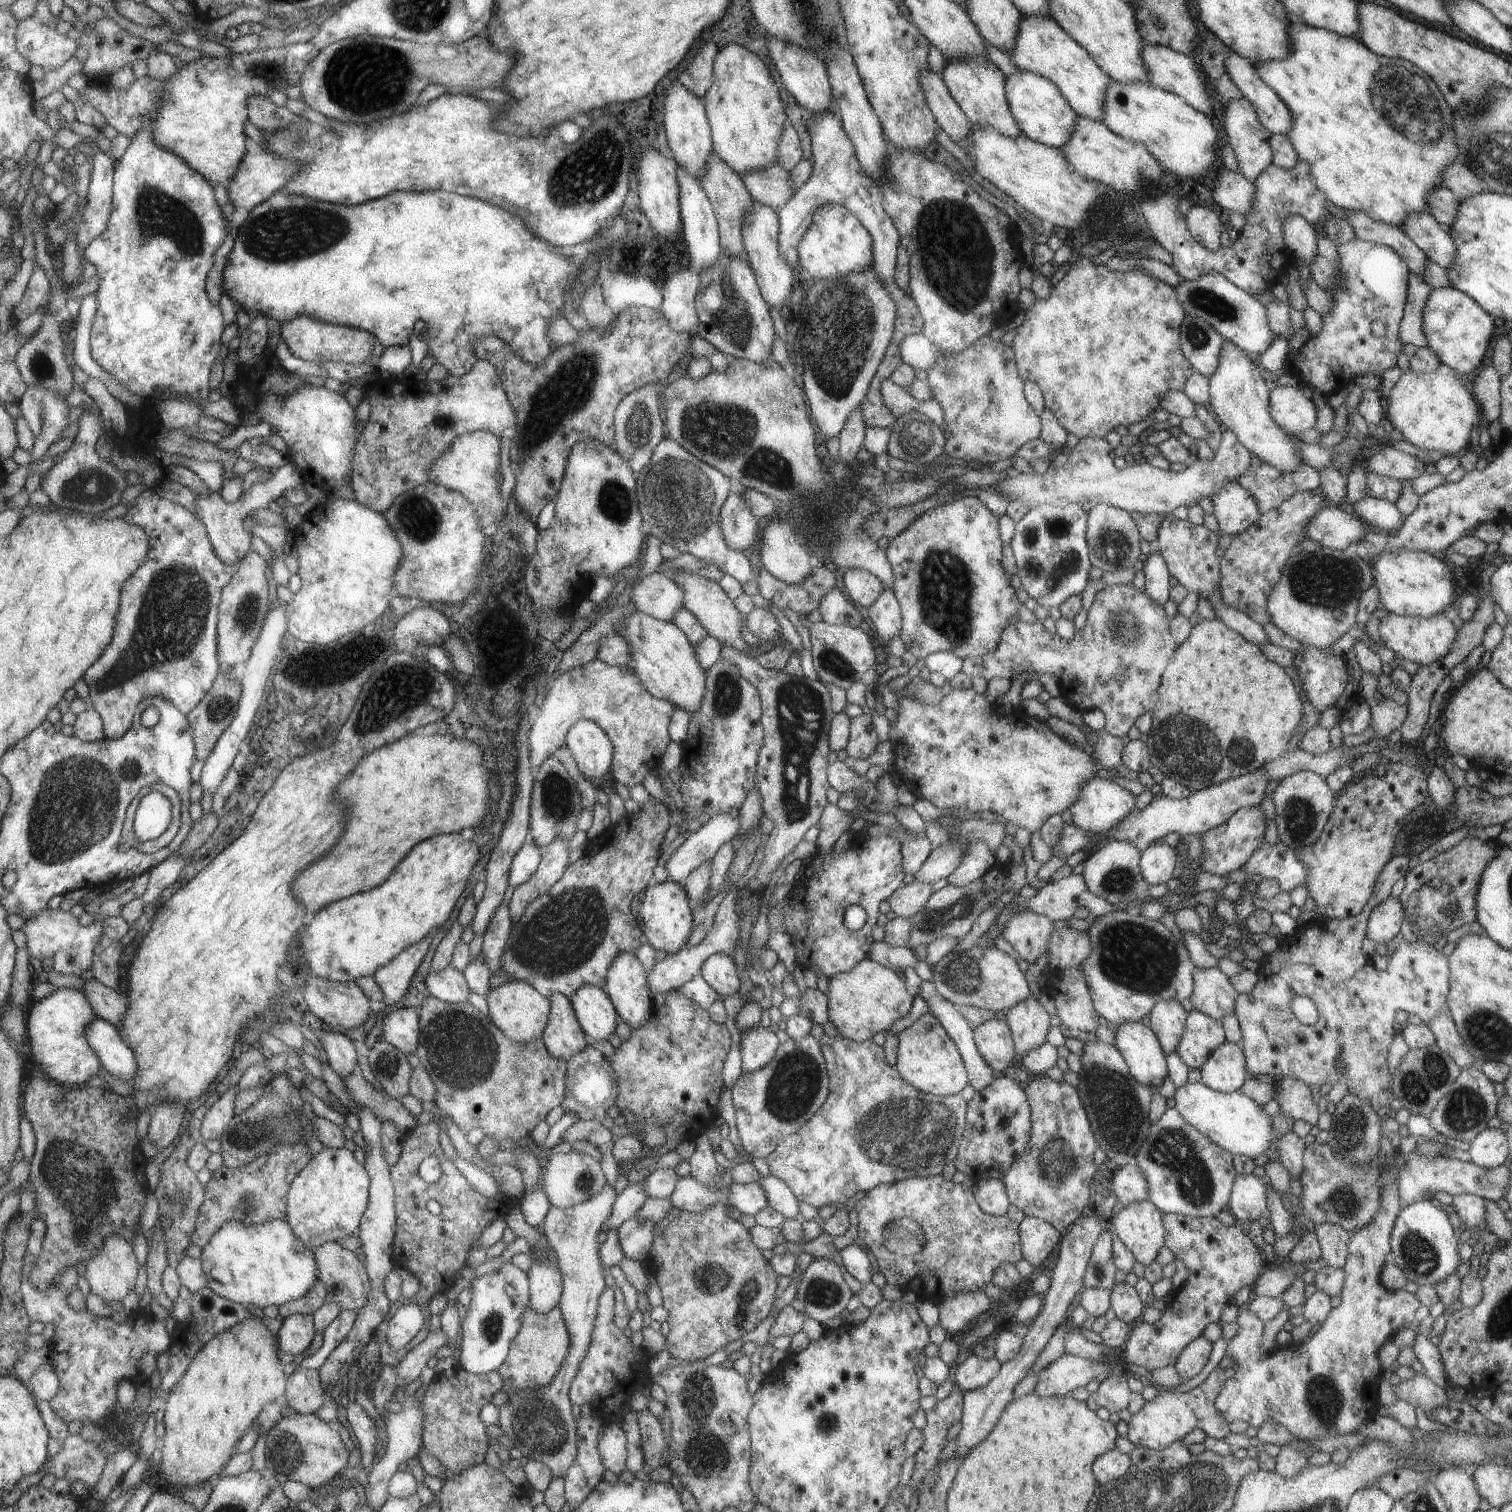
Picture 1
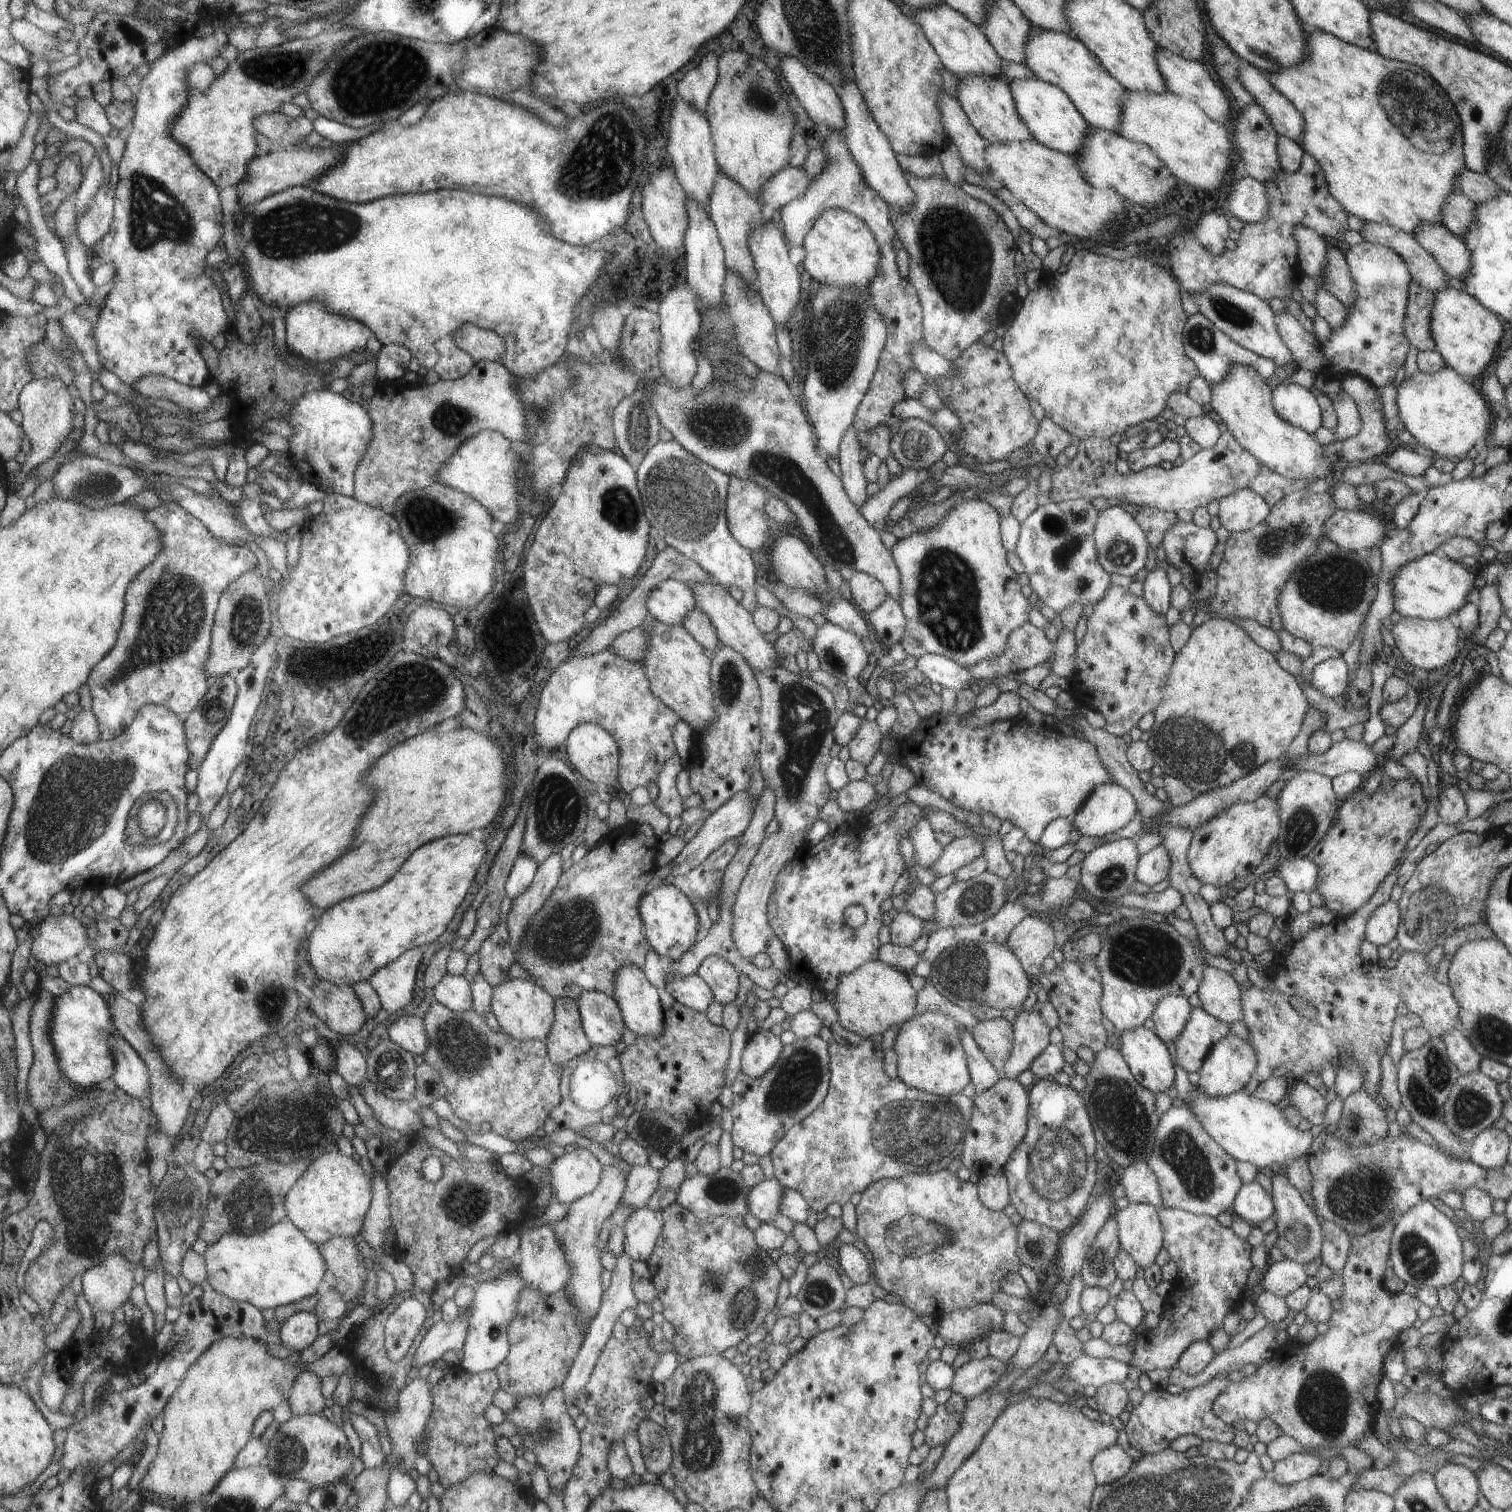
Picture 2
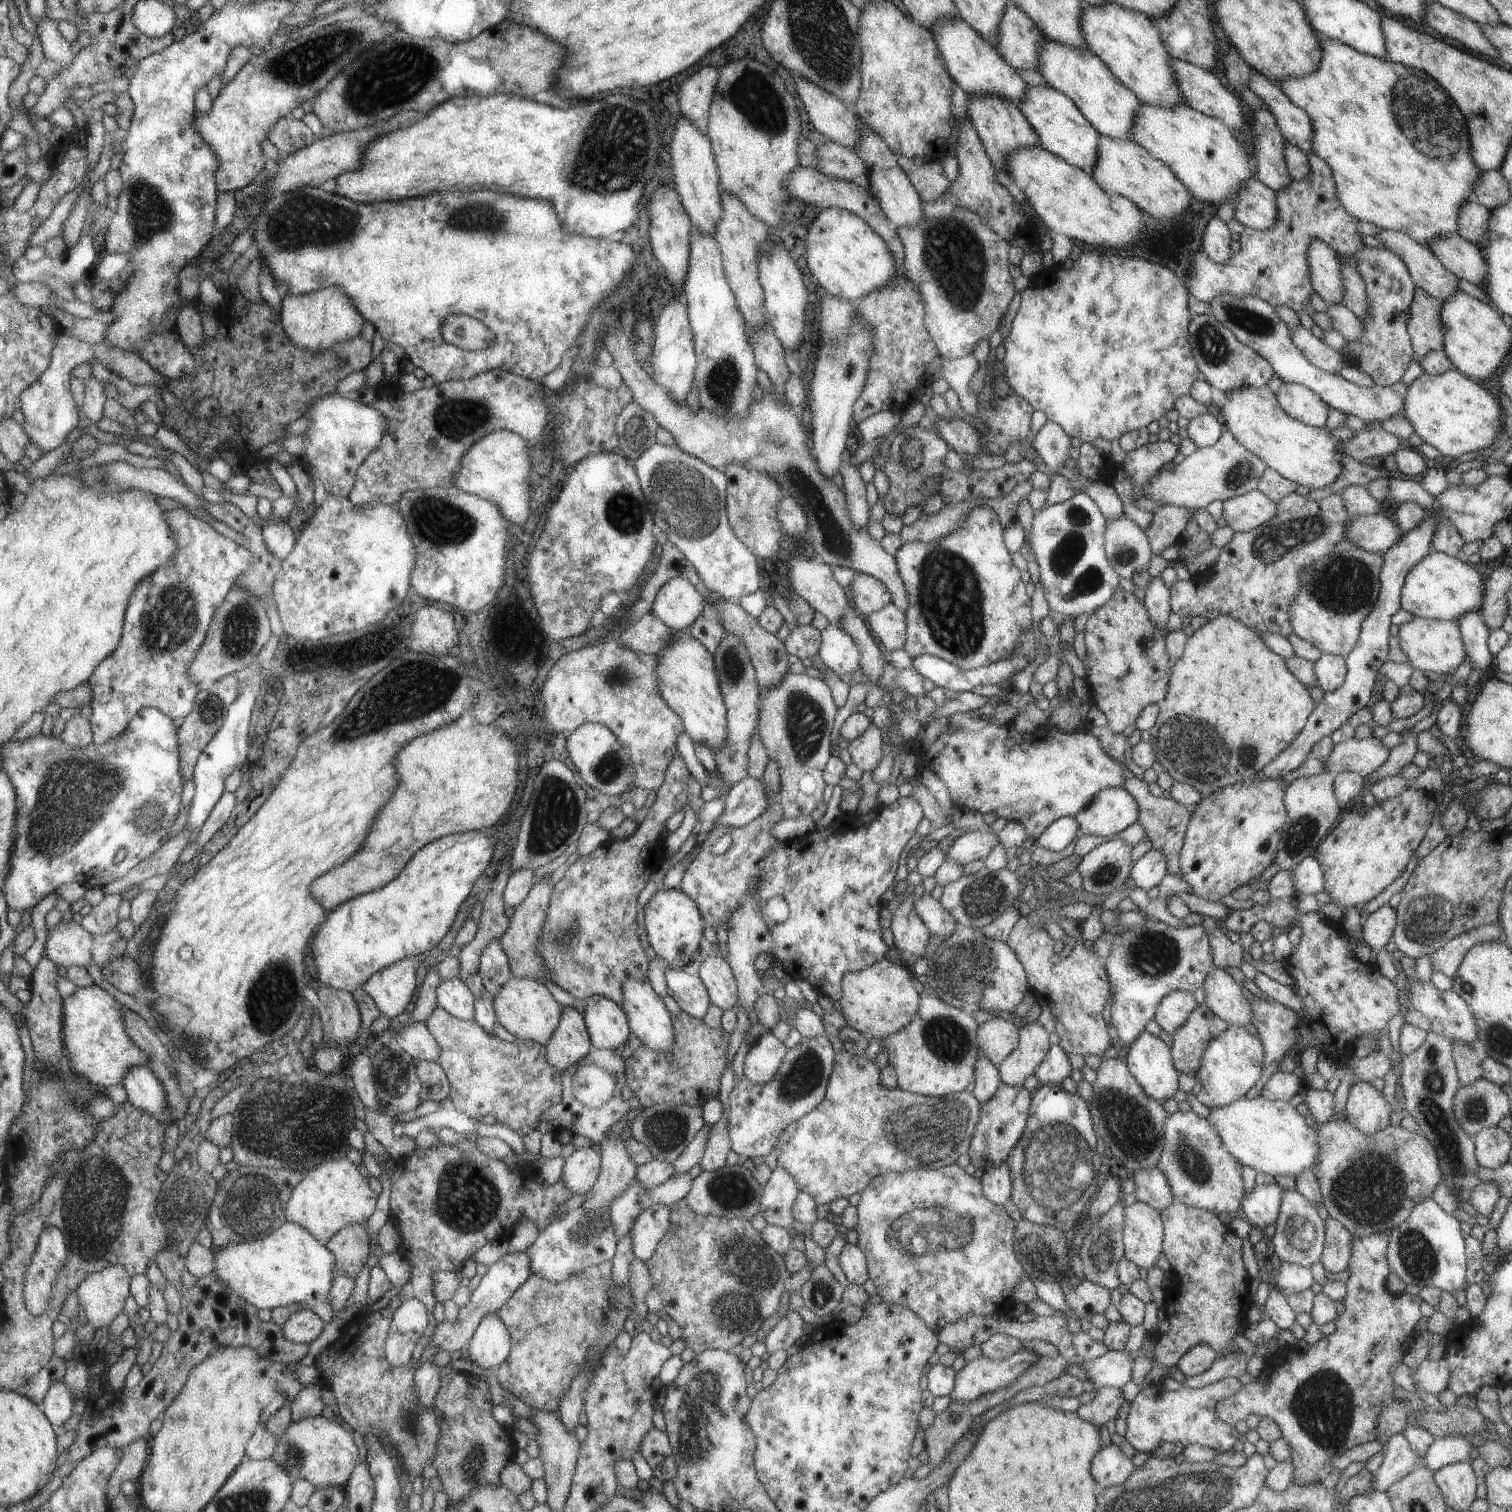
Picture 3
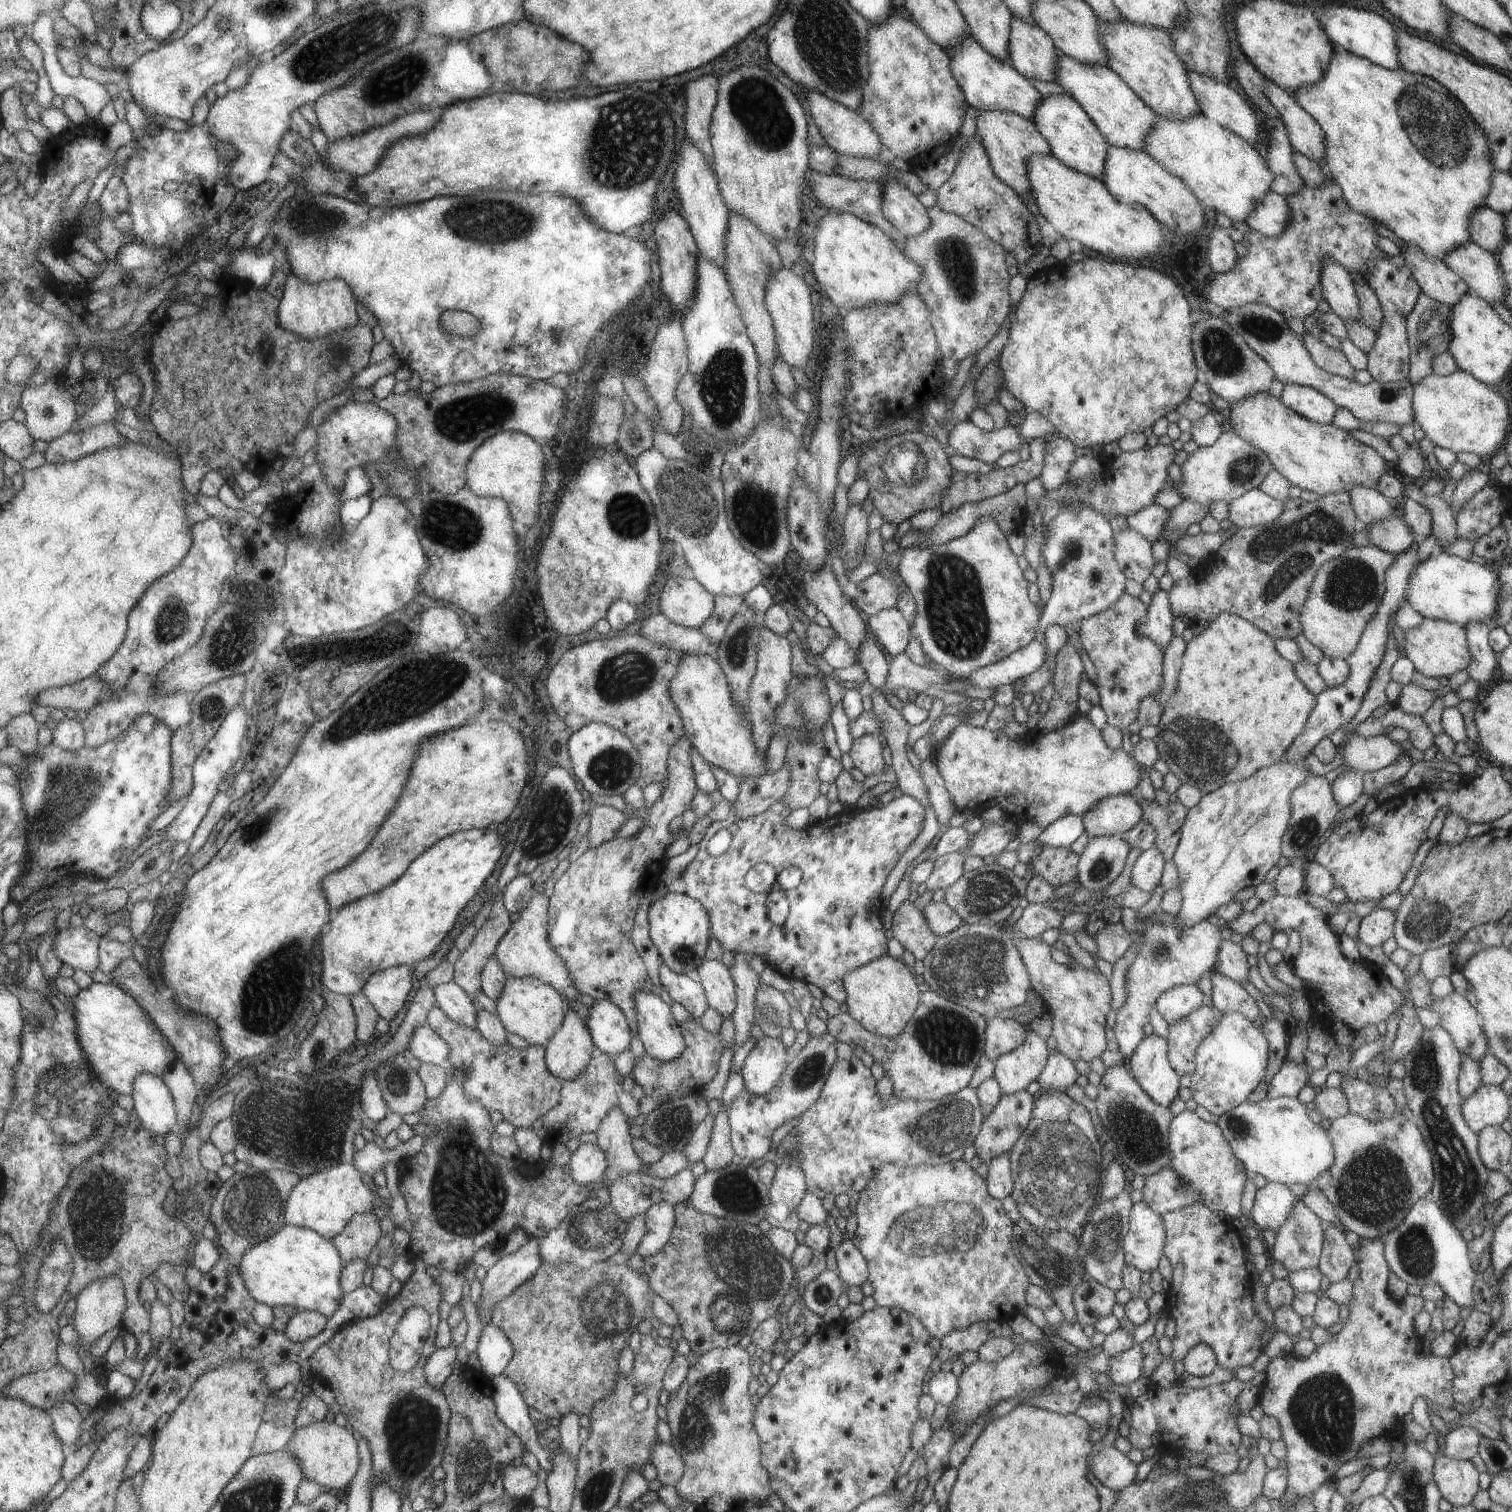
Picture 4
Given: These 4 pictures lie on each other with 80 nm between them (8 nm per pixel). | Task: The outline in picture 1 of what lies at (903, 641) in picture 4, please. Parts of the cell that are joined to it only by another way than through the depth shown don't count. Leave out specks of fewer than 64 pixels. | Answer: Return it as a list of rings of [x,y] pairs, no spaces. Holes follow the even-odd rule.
[[[883,587],[876,602],[866,611],[867,622],[871,624],[872,630],[875,630],[875,633],[881,637],[883,642],[888,643],[891,636],[899,634],[902,615],[892,590]]]

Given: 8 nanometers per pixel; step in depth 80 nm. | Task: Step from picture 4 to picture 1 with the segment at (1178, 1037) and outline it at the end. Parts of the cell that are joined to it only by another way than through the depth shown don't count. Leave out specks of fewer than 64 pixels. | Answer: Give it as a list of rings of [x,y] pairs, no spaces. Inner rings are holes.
[[[1192,1009],[1184,1024],[1176,1053],[1187,1068],[1200,1069],[1208,1057],[1224,1043],[1224,1025],[1204,1013]]]

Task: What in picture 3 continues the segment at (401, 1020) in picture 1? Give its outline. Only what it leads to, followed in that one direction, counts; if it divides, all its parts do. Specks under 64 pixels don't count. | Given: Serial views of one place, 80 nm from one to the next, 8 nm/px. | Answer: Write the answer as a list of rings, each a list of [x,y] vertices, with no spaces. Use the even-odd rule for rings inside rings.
[[[415,1022],[403,1027],[395,1035],[394,1041],[402,1047],[411,1057],[419,1061],[436,1062],[443,1052],[440,1041],[429,1031],[426,1022]]]

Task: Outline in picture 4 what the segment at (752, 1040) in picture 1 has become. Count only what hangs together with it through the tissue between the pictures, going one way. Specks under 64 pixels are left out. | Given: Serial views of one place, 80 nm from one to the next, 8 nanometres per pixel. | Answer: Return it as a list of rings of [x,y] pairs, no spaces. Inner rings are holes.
[[[763,1037],[759,1040],[747,1054],[741,1066],[741,1077],[743,1078],[743,1089],[755,1096],[765,1096],[765,1092],[773,1089],[773,1086],[779,1084],[781,1074],[785,1072],[783,1060],[787,1062],[787,1056],[783,1054],[783,1044],[778,1038]]]

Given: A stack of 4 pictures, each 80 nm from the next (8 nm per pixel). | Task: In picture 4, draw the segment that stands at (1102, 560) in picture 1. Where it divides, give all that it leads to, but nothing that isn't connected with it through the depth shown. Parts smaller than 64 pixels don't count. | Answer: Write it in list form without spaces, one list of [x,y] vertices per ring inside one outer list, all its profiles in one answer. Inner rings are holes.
[[[1131,528],[1113,532],[1113,557],[1126,580],[1143,584],[1151,574],[1154,560],[1149,542]]]

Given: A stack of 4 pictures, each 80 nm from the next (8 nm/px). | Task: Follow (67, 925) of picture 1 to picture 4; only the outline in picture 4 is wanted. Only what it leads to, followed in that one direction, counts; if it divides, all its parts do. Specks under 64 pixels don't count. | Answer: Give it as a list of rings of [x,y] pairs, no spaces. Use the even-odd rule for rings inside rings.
[[[84,925],[80,927],[70,926],[66,930],[61,929],[57,940],[55,940],[55,952],[61,958],[62,963],[67,964],[74,971],[83,971],[91,974],[101,968],[99,950],[103,936],[96,931],[89,930]]]

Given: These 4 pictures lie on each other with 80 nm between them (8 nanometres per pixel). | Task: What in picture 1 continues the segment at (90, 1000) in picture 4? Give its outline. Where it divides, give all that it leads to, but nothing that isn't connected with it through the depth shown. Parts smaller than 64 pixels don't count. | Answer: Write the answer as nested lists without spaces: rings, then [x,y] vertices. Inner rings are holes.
[[[59,988],[45,1000],[32,1005],[25,1022],[34,1062],[41,1064],[43,1070],[61,1084],[86,1084],[89,1078],[105,1069],[101,1056],[89,1042],[89,1026],[99,1018],[93,1002],[89,1002],[89,996],[85,996],[81,988]]]

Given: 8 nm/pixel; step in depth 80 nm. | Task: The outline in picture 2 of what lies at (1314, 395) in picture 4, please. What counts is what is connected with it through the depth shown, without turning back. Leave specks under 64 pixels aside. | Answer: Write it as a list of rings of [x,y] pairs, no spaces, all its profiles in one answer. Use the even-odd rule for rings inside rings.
[[[1280,384],[1272,390],[1273,409],[1292,426],[1315,433],[1321,426],[1321,410],[1310,389],[1297,384]]]

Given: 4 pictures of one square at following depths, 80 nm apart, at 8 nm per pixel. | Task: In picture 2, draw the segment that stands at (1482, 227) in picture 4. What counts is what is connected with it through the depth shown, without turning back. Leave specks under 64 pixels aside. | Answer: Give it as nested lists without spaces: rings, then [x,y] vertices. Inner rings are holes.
[[[1454,190],[1445,198],[1441,208],[1441,225],[1455,237],[1461,238],[1461,234],[1467,232],[1471,212],[1475,214],[1476,203],[1471,202],[1459,190]]]

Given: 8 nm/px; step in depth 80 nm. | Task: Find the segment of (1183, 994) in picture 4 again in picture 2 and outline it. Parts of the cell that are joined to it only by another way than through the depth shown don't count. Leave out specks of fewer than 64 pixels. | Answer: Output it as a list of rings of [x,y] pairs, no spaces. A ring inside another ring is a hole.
[[[1169,994],[1161,999],[1150,1016],[1154,1033],[1160,1040],[1175,1041],[1188,1023],[1192,1006],[1182,994]]]

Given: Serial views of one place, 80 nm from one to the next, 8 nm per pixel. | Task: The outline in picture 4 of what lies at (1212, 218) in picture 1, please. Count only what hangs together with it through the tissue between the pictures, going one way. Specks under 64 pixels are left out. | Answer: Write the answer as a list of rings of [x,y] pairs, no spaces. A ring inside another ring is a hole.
[[[1214,226],[1207,240],[1207,262],[1211,271],[1217,276],[1231,272],[1239,262],[1239,257],[1233,248],[1234,242],[1231,241],[1229,235],[1227,230]]]

